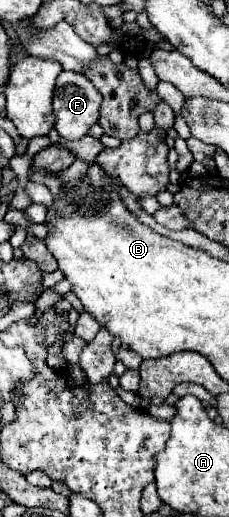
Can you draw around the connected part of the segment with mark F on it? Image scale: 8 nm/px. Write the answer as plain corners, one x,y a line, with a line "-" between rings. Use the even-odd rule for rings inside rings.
61,71
55,85
53,111
57,115
55,129
67,139
75,141
87,135
89,127
99,119
101,93
93,83
75,71

